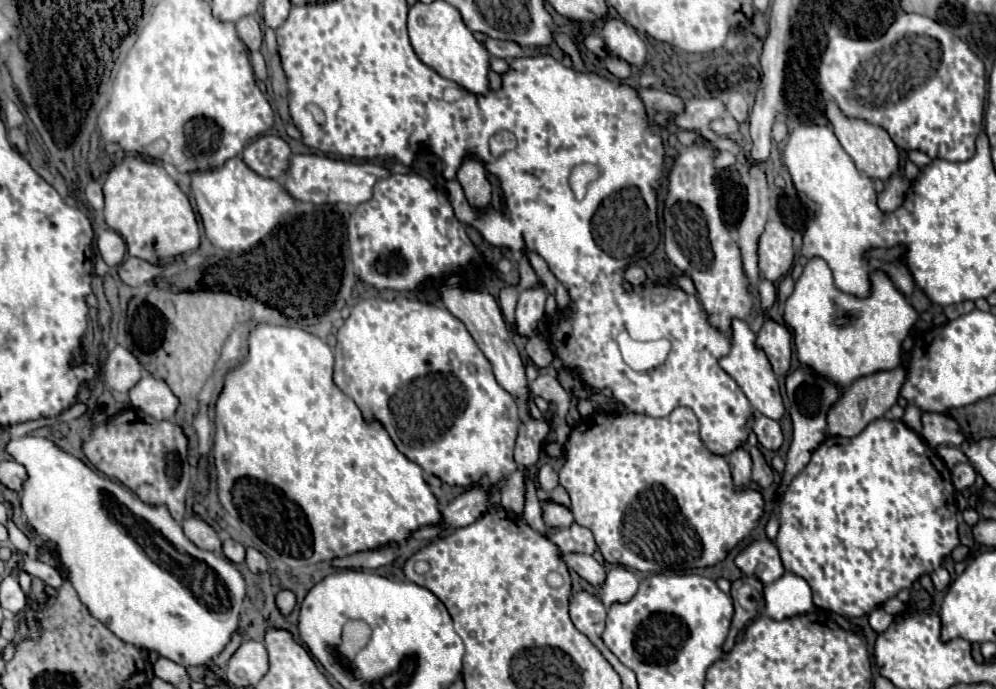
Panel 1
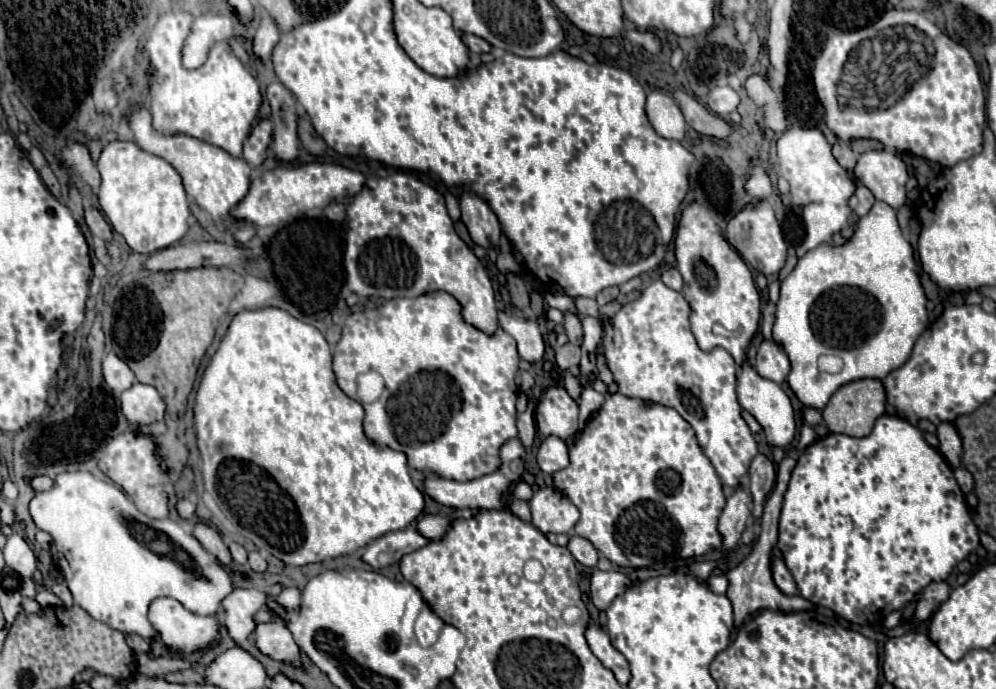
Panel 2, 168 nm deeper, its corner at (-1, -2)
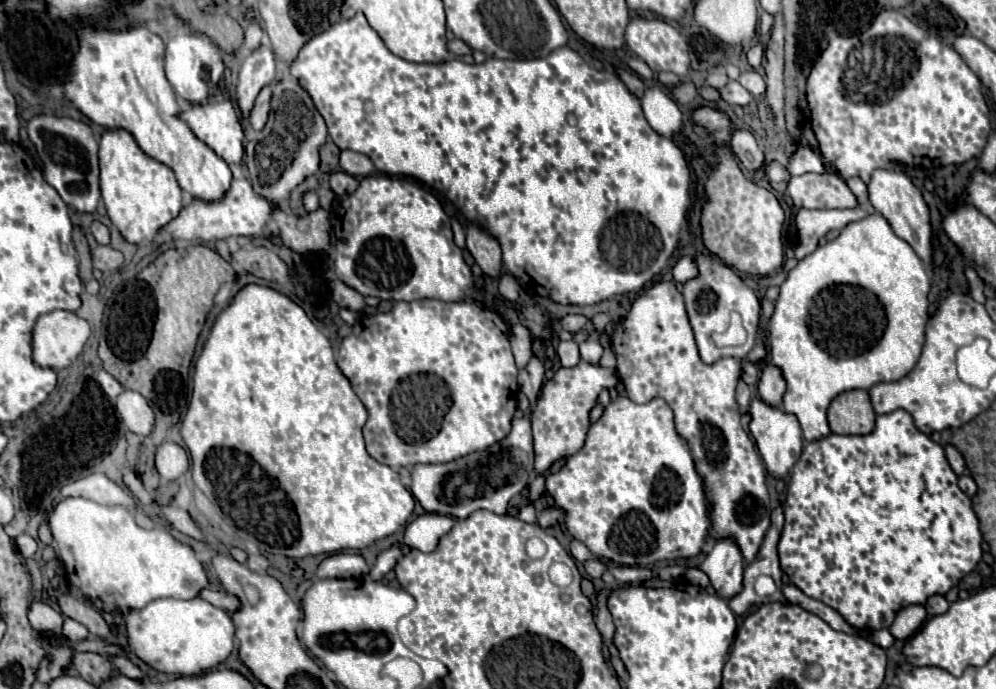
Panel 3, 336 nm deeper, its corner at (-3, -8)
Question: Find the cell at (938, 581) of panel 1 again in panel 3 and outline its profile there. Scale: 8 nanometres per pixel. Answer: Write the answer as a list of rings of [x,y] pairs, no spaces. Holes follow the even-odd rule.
[[[932,596],[928,602],[926,602],[926,612],[928,616],[936,616],[936,614],[944,614],[948,610],[948,602],[944,596]]]

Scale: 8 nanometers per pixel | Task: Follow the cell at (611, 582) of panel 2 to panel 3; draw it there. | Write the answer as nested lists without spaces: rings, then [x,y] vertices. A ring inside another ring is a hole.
[[[606,590],[600,592],[600,596],[598,596],[598,616],[596,616],[596,626],[598,626],[600,634],[602,634],[602,638],[604,638],[606,642],[612,642],[614,630],[616,630],[616,628],[614,628],[614,622],[612,622],[610,612],[608,612],[608,608],[606,608],[606,596],[608,596]]]

